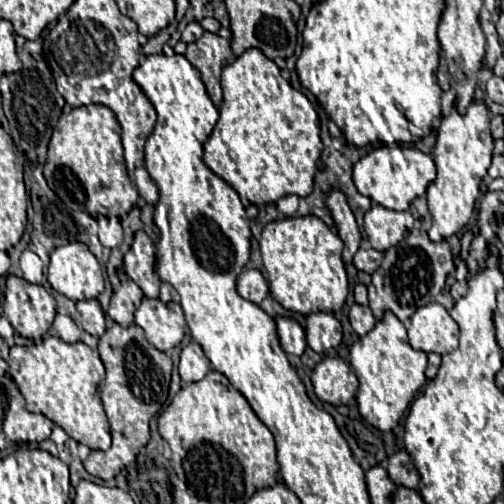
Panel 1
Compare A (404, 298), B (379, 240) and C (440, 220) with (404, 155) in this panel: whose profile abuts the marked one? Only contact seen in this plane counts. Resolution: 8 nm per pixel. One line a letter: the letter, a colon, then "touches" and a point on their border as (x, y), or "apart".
A: touches (415, 199)
B: touches (388, 207)
C: touches (435, 173)

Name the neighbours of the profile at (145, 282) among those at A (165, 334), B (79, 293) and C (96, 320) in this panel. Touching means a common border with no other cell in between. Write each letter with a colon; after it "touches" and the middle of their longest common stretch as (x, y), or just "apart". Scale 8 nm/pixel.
A: touches (151, 297)
B: apart
C: apart

